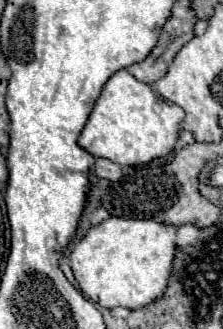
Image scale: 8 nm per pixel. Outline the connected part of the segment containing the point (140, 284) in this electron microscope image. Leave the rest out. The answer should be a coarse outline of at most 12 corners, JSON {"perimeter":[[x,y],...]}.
{"perimeter":[[107,218],[71,244],[83,296],[143,308],[163,294],[175,226]]}

